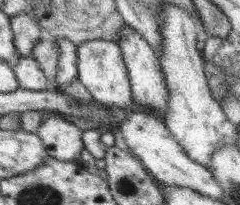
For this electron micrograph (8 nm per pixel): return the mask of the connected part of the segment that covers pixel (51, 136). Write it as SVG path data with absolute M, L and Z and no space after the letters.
M45 113L35 133L42 140L48 157L62 162L78 160L84 148L82 130L78 128L76 121L59 114Z

